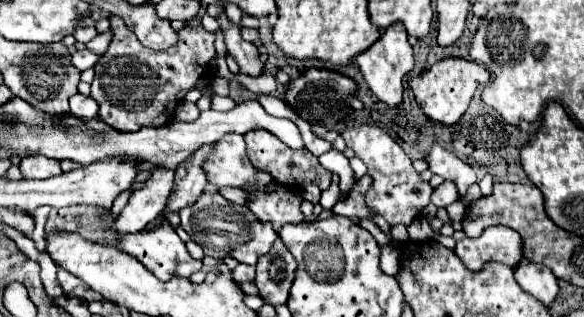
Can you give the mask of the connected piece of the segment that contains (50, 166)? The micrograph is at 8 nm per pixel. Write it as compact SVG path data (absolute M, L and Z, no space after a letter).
M35 155L35 157L25 157L19 163L19 169L23 171L25 179L49 179L55 175L61 175L61 165L55 159L49 159L45 155Z

